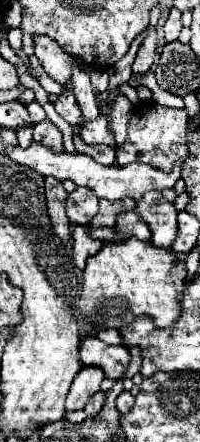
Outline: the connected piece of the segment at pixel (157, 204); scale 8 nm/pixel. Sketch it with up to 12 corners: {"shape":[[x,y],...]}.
{"shape":[[162,192],[136,202],[146,210],[156,248],[172,250],[178,212]]}

